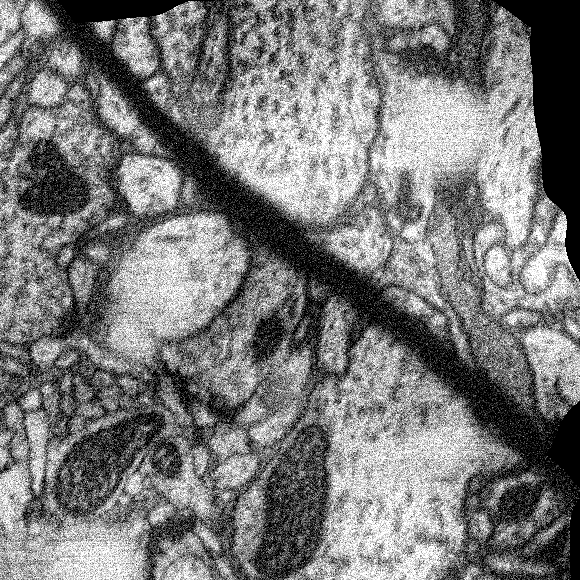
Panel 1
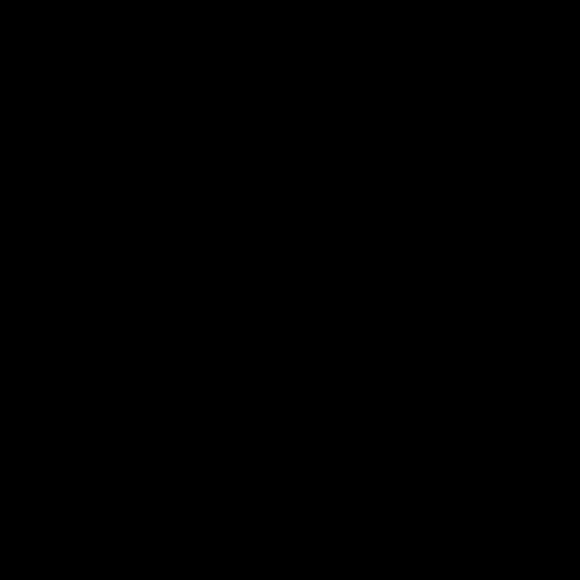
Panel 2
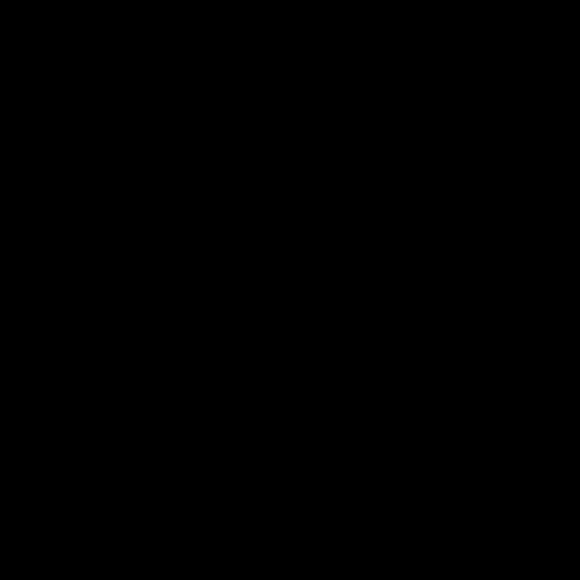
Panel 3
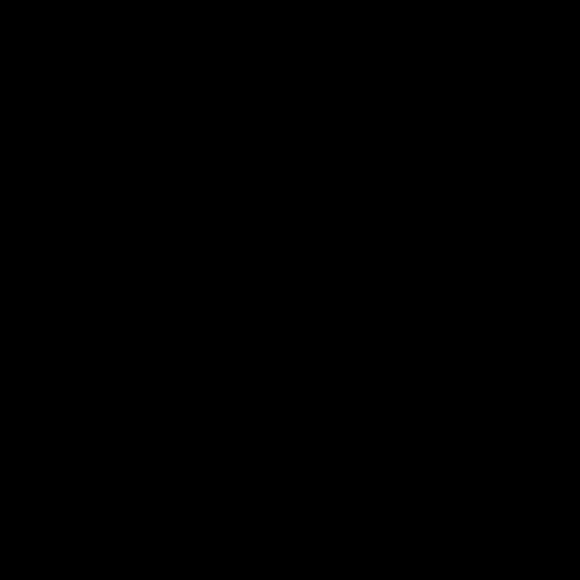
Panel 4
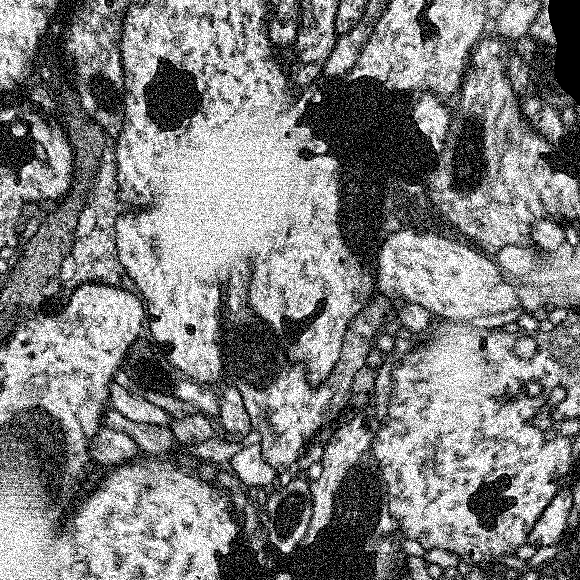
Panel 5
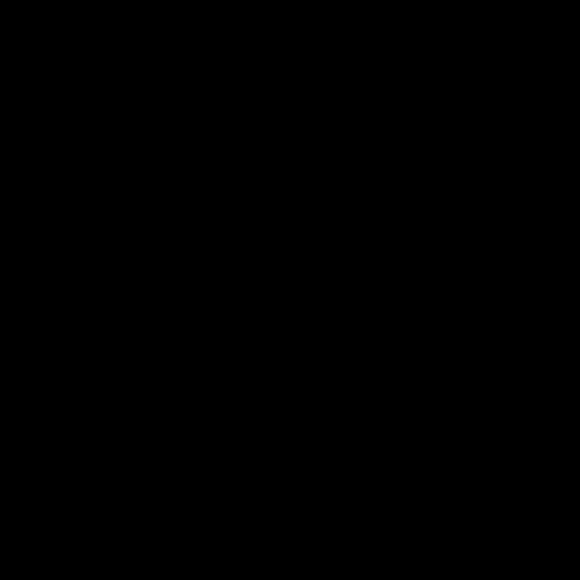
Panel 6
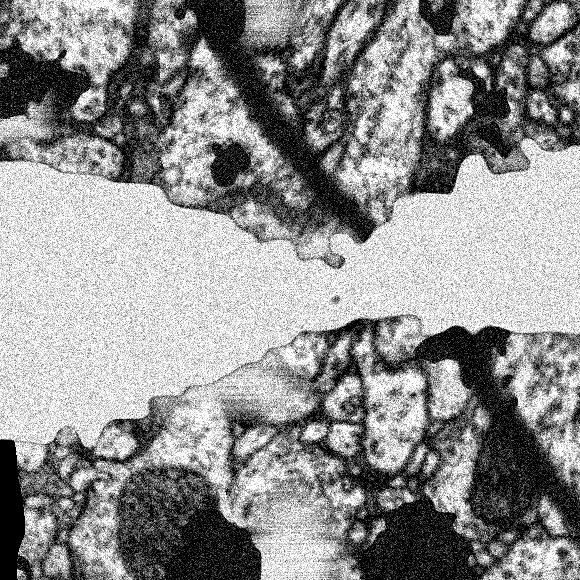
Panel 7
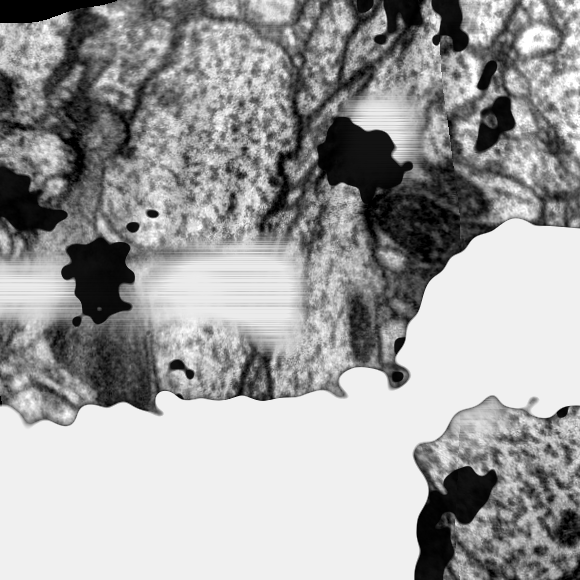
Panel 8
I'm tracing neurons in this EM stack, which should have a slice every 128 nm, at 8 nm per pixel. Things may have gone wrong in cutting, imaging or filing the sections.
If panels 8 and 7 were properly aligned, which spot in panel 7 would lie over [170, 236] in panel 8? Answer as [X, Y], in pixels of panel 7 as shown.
[209, 199]

